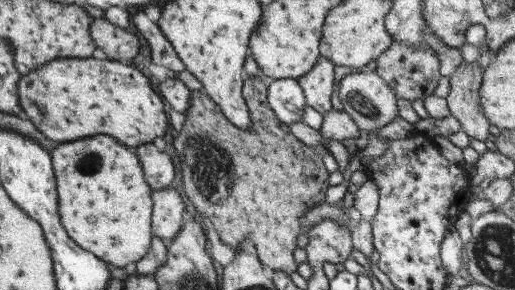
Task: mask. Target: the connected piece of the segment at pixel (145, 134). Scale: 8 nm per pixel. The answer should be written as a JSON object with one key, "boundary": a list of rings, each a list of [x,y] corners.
{"boundary":[[[53,59],[41,65],[39,69],[27,73],[19,81],[19,105],[22,107],[23,116],[33,122],[33,125],[41,131],[47,139],[57,143],[75,141],[81,137],[89,135],[105,135],[115,137],[123,145],[143,145],[152,142],[155,137],[163,137],[167,133],[167,128],[171,127],[165,116],[165,101],[159,97],[149,79],[133,69],[127,67],[119,61],[99,61],[99,59]]]}

